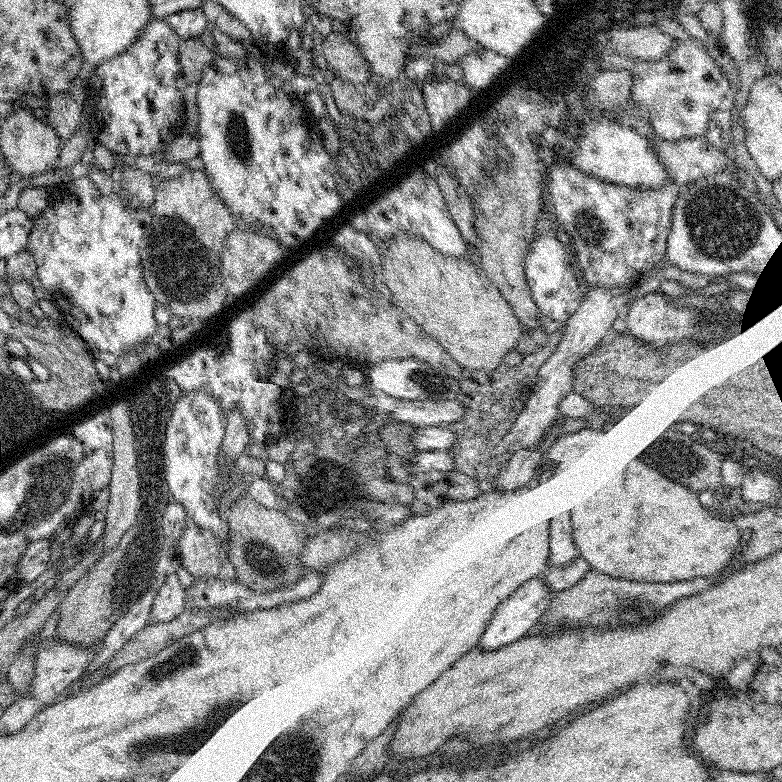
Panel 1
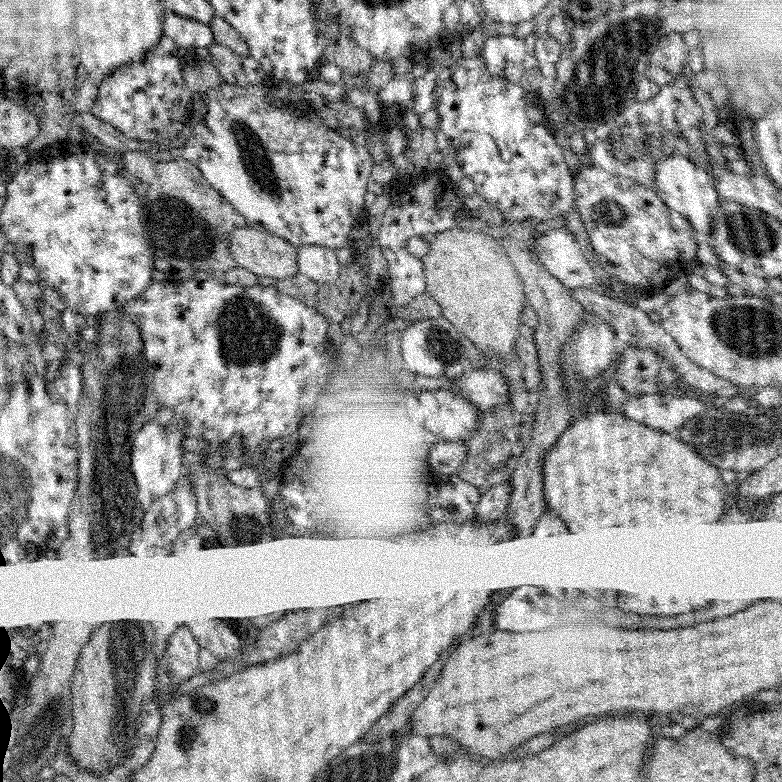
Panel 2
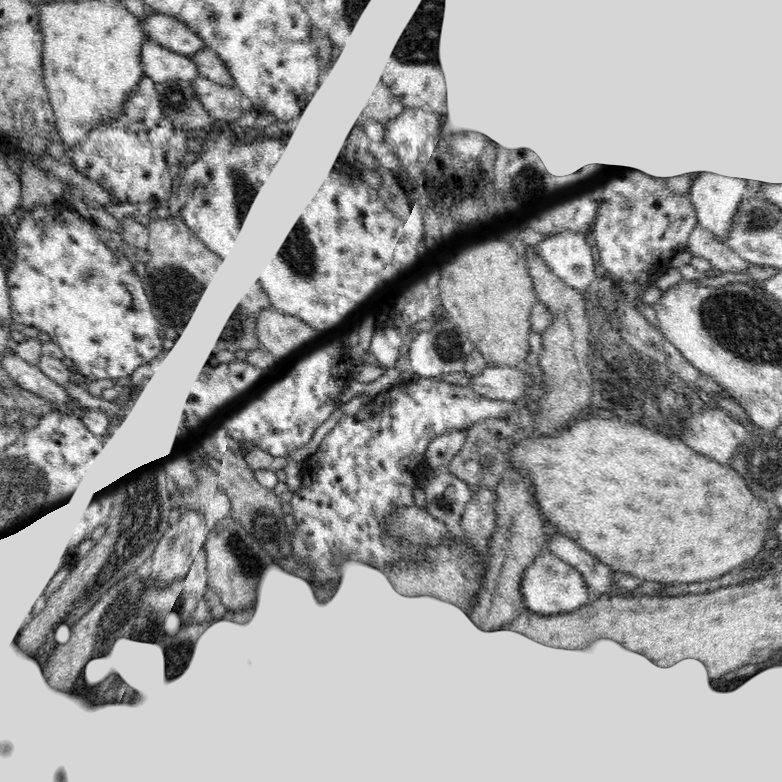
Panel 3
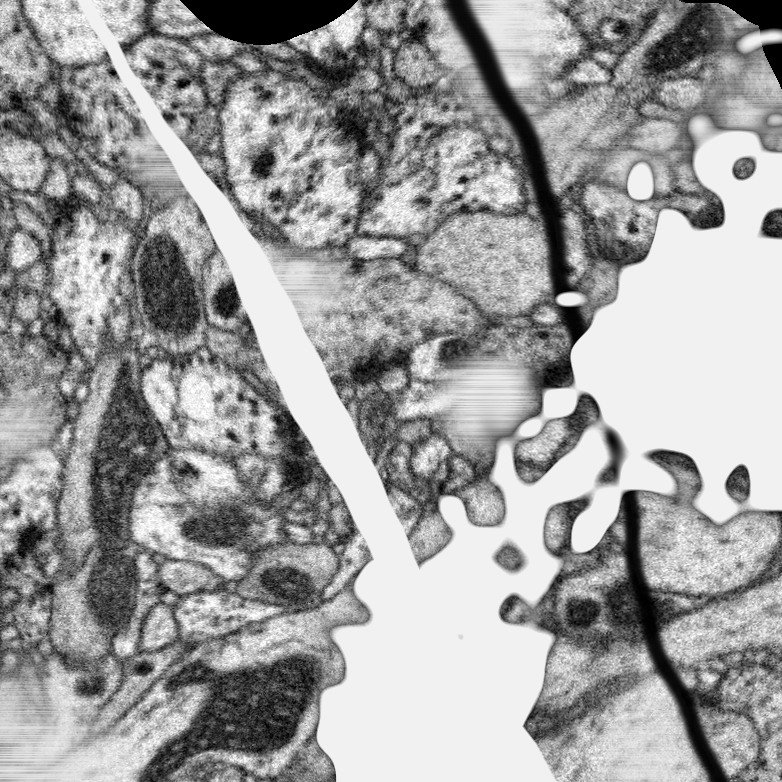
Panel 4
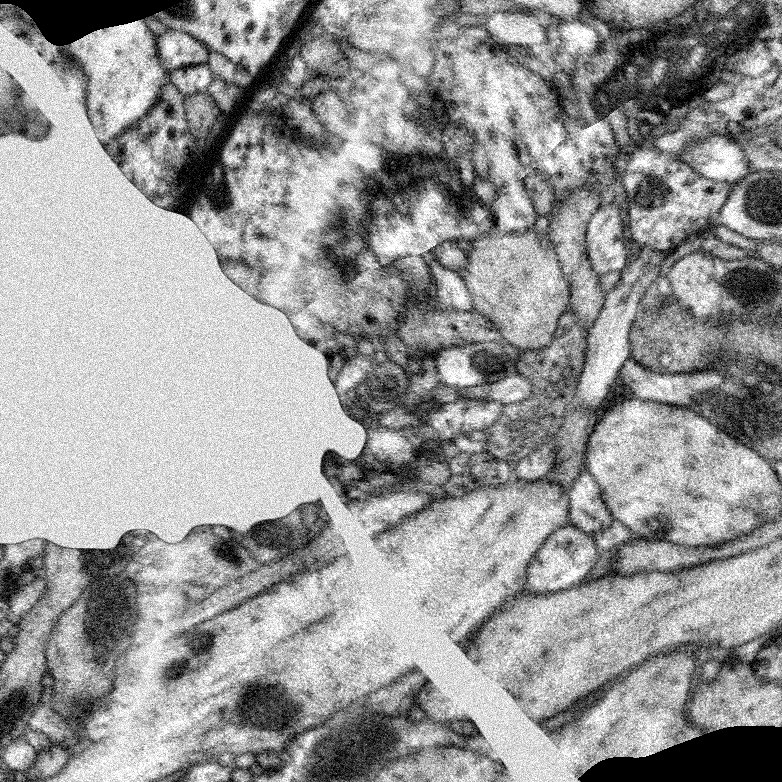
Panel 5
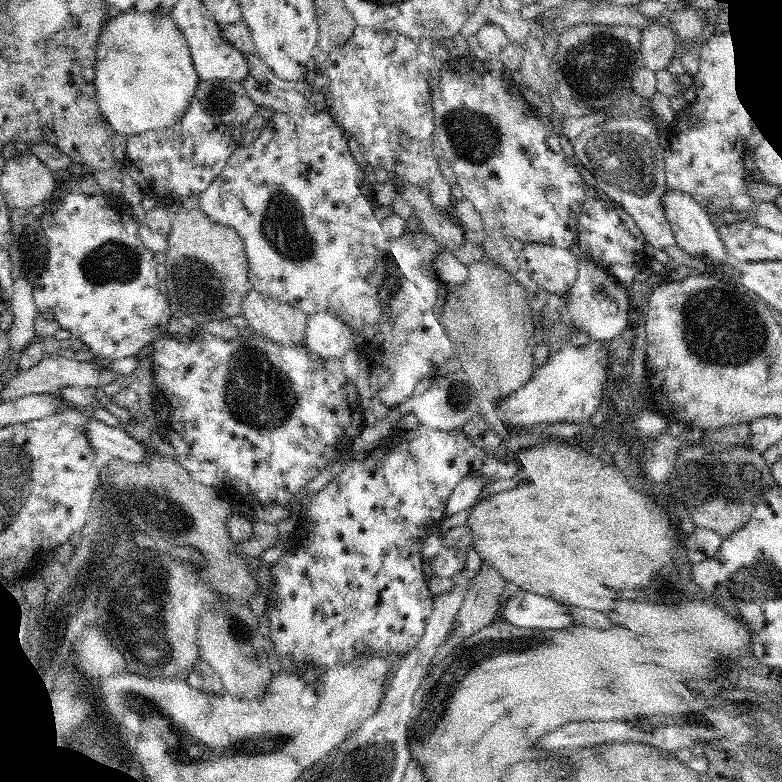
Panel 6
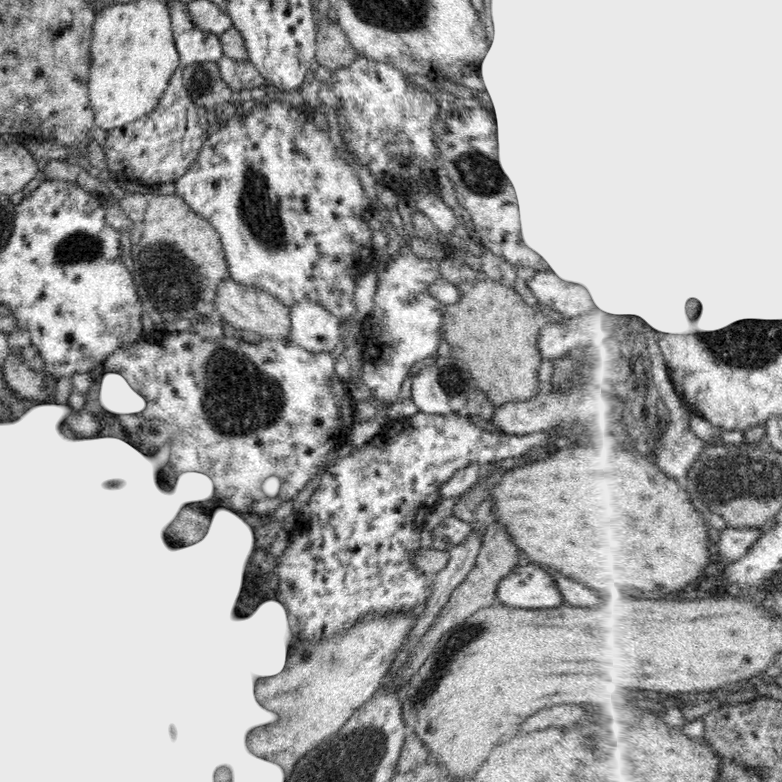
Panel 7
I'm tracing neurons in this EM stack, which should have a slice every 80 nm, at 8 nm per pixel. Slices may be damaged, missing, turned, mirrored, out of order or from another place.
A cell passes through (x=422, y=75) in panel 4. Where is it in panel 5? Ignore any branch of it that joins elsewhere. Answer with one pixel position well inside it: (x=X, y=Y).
(x=323, y=54)

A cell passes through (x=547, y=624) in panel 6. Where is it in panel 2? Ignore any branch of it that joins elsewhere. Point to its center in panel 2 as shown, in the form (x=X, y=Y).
(x=528, y=609)

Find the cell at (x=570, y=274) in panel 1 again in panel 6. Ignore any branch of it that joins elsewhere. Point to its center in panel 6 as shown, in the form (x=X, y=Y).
(x=557, y=270)

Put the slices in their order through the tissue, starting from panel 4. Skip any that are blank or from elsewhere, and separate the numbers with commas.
4, 1, 5, 2, 3, 7, 6

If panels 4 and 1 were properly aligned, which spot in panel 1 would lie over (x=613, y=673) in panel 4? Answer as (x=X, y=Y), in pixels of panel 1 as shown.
(x=587, y=681)

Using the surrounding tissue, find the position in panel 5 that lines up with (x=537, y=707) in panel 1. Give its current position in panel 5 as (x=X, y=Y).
(x=583, y=666)

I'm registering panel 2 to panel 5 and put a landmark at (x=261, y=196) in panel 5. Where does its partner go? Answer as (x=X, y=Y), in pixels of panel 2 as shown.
(x=299, y=175)

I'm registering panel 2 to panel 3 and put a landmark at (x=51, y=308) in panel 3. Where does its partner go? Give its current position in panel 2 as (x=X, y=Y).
(x=38, y=231)

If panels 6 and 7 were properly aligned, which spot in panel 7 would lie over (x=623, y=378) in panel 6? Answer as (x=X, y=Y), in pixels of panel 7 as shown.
(x=637, y=377)

